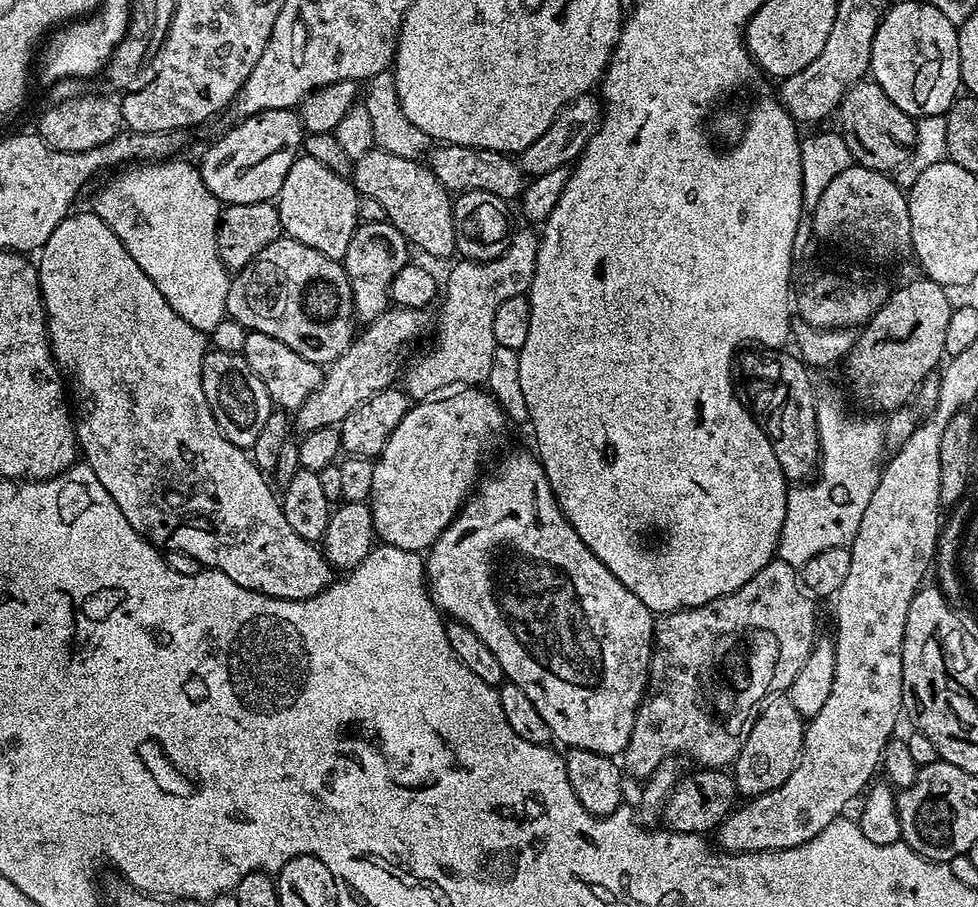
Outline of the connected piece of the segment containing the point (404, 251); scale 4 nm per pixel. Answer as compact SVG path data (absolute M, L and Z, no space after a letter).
M387 220L382 222L357 223L354 234L350 238L350 246L346 246L346 254L342 261L346 270L346 278L352 291L352 311L361 325L367 326L387 312L390 307L388 291L394 282L394 274L402 270L410 262L410 245L408 239Z

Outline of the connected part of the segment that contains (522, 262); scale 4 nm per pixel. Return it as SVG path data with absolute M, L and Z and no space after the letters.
M524 226L521 232L520 229L513 231L512 238L508 241L507 250L498 258L493 260L457 259L457 264L448 272L448 281L445 284L443 281L442 284L444 313L437 320L435 317L434 332L436 328L436 337L433 338L428 353L418 357L409 368L407 365L402 372L403 391L413 401L422 402L443 393L445 390L455 389L457 386L480 386L487 381L494 352L497 348L494 342L494 313L498 311L498 306L502 306L502 302L506 302L506 298L523 296L527 293L534 278L534 266L538 262L539 245L539 235L531 227Z

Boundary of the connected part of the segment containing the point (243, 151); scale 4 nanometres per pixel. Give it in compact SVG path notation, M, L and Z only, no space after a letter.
M283 108L260 113L255 123L248 118L236 123L240 124L222 133L198 160L200 175L221 205L275 201L290 166L302 152L306 133L300 117L293 109Z

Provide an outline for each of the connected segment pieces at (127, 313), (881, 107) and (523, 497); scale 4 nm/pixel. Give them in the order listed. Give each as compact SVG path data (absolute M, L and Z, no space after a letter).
M76 210L69 214L57 226L54 234L50 234L44 247L39 249L39 256L40 293L44 303L44 317L48 320L48 340L52 343L52 357L56 359L56 367L60 369L70 389L70 400L74 405L76 443L90 470L98 474L98 482L106 486L106 494L110 494L110 498L118 502L118 510L126 514L126 522L130 522L130 526L134 526L134 530L138 530L138 534L150 541L155 548L165 553L190 554L190 558L198 558L198 562L205 569L226 574L226 578L234 578L234 582L238 582L238 586L246 590L287 600L305 600L323 592L333 583L332 565L313 541L303 540L298 534L294 534L290 522L286 522L286 514L277 493L276 496L272 493L273 485L269 477L260 471L260 467L252 461L251 455L245 449L234 446L225 438L206 402L206 390L202 390L202 362L204 353L210 348L209 337L194 330L194 326L190 326L190 322L186 322L186 318L178 315L174 306L170 306L170 302L162 298L162 290L158 290L158 286L154 286L154 282L146 278L142 266L138 266L138 262L130 258L118 234L114 234L114 230L110 230L110 226L106 226L106 222L102 222L102 218L98 218L91 210Z
M865 78L850 86L840 103L839 116L838 132L844 137L851 159L855 163L875 172L892 174L895 173L895 168L900 168L903 164L905 166L911 161L917 121L898 110L898 106L894 106L894 102L886 98L875 80Z
M531 451L512 452L500 460L500 465L492 473L485 475L479 481L478 487L472 495L464 502L460 515L452 519L449 526L442 535L432 544L426 552L426 587L428 595L431 596L433 604L440 609L441 613L448 612L453 621L458 624L470 626L486 646L490 646L490 654L502 662L502 670L505 677L511 683L523 690L526 698L534 702L538 714L542 714L546 726L550 726L553 741L564 743L565 749L581 748L582 750L594 750L594 754L602 754L613 758L619 757L628 744L634 722L636 711L640 709L644 701L644 693L648 690L648 667L652 661L652 638L654 635L654 614L635 594L630 594L610 570L596 557L578 538L578 534L570 526L570 522L562 514L558 502L554 498L554 490L546 478L544 468L539 459Z

